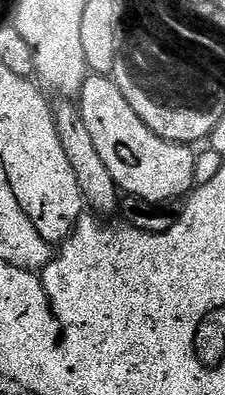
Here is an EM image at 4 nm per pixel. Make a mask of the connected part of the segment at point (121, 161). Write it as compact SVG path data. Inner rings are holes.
M88 76L79 92L77 104L89 136L97 147L97 155L101 155L105 167L109 167L109 175L113 175L123 193L132 193L134 197L150 201L174 201L192 192L196 150L191 150L194 148L190 144L166 141L153 135L153 131L141 123L137 111L129 107L125 95L121 95L117 83L110 76Z

